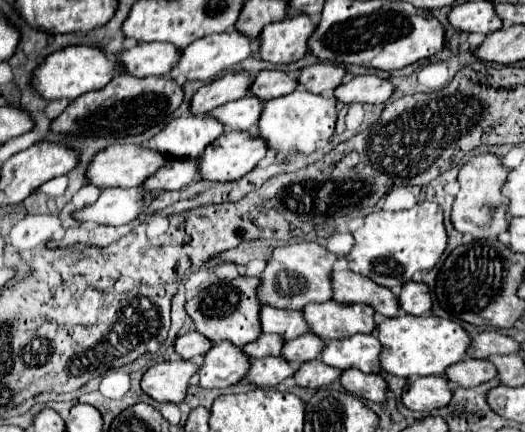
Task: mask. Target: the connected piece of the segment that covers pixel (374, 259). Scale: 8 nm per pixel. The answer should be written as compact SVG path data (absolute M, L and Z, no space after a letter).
M423 201L409 211L373 211L365 217L365 225L353 231L355 247L351 249L351 271L361 273L375 283L401 289L417 271L429 271L447 249L447 231L443 211L433 201Z

